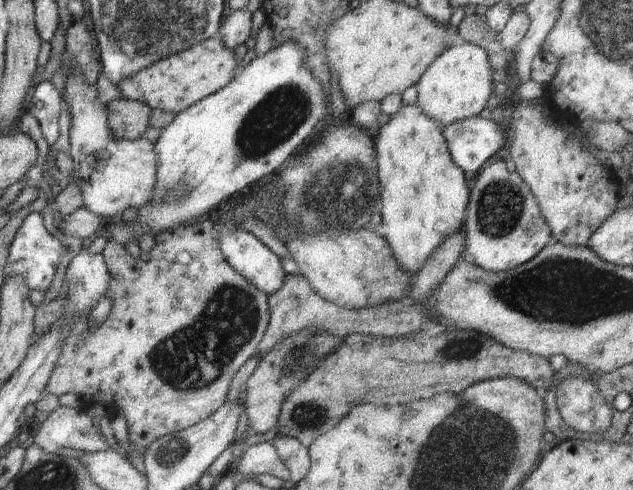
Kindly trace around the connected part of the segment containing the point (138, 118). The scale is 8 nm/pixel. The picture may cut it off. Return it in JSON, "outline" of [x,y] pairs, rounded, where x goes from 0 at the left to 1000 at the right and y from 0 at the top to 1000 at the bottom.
{"outline":[[[210,202],[177,204],[169,216],[171,255],[175,269],[190,284],[215,288],[223,284],[237,253],[242,224],[229,210]]]}

